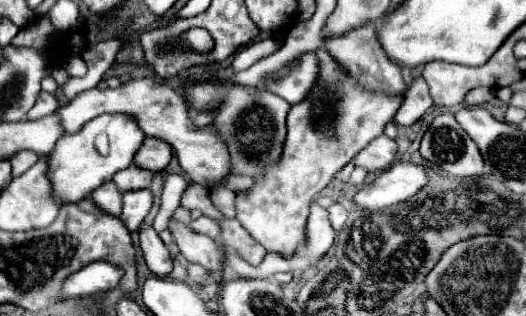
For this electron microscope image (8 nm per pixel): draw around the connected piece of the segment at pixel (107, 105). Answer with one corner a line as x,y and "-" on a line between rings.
140,78
140,80
130,80
130,82
122,84
120,88
106,88
106,90
90,88
90,90
80,92
72,102
58,106
58,110
56,110
56,116
60,118
66,134
78,132
78,128
82,128
82,124
86,124
88,120
92,120
100,114
132,116
146,136
160,138
160,140
168,142
170,146
174,146
182,170
196,184
212,188
224,176
228,176
232,170
228,146
222,140
222,136
218,134
218,130
212,124
202,126
202,128
194,126
190,116
186,114
186,106
184,106
182,96
178,96
168,84
156,84
150,78

